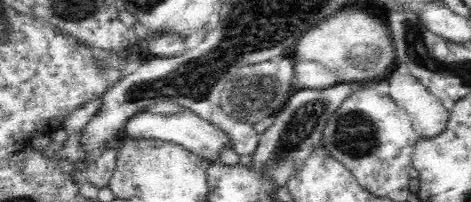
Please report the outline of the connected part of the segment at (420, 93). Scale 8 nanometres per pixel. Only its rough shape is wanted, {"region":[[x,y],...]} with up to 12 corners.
{"region":[[392,73],[390,99],[410,114],[419,139],[442,133],[450,109],[424,84]]}

